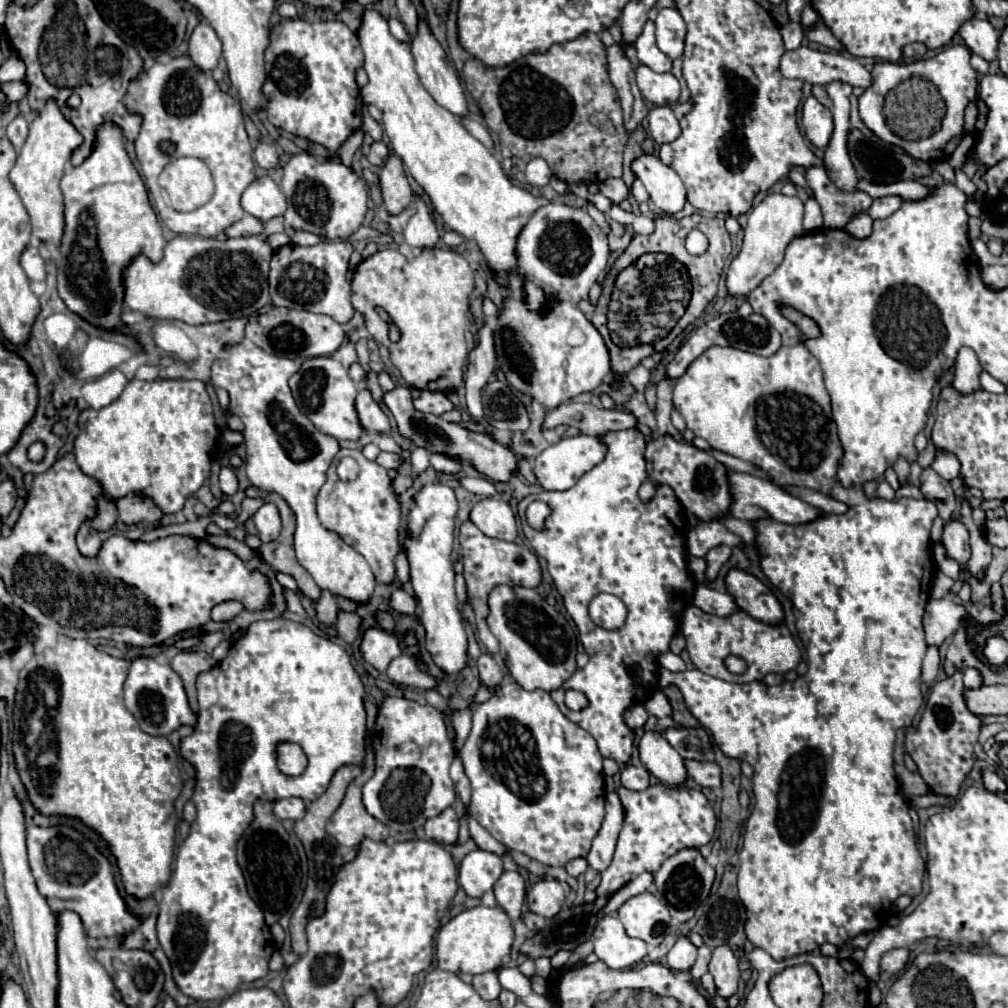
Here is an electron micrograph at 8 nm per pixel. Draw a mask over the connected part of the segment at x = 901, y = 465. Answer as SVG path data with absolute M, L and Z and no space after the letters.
M900 458L892 468L894 468L894 472L900 480L900 486L906 486L908 484L908 474L910 474L910 464L904 458Z

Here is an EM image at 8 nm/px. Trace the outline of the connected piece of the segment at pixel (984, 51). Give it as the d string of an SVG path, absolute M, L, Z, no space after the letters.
M974 16L968 22L964 22L960 28L960 36L964 38L966 46L974 54L982 56L986 62L996 58L1000 34L992 28L992 24L988 20L982 20L982 16Z

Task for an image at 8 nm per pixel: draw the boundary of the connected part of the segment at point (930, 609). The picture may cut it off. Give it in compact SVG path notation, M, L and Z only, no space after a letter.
M930 598L924 610L924 632L926 632L926 642L930 646L940 646L948 636L952 636L960 620L964 618L964 608L954 604L950 598Z

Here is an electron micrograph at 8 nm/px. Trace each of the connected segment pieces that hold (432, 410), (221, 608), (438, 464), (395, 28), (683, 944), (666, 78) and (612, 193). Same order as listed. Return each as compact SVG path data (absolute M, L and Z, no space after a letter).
M424 390L422 396L418 400L414 400L414 408L418 412L426 412L426 414L436 414L436 416L442 416L444 412L456 408L454 402L450 398L446 398L442 392L430 392L430 390Z
M224 602L224 604L218 604L212 608L212 620L214 622L228 622L242 610L244 610L242 602Z
M432 454L430 464L436 468L436 472L452 474L452 476L456 476L462 470L462 464L456 462L456 458L448 458L446 454Z
M388 20L388 24L390 24L390 32L392 32L392 36L396 38L396 40L400 40L400 42L410 42L410 36L408 36L408 32L406 32L406 28L404 28L404 24L400 22L400 20Z
M682 936L666 956L668 966L672 970L690 970L692 964L696 962L696 952L698 948L686 936Z
M640 64L636 68L636 82L642 96L656 106L672 106L678 102L680 82L670 72L658 74L648 66Z
M608 178L600 184L600 192L604 196L608 196L612 202L620 202L624 198L628 198L630 194L630 189L625 185L621 178Z

